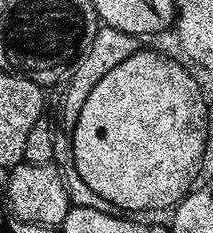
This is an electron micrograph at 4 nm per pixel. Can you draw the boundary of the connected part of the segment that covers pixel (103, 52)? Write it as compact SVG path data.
M104 26L98 27L95 38L91 38L85 53L77 59L72 74L61 83L52 85L51 91L48 93L47 112L51 117L53 137L55 138L53 163L56 164L59 174L63 178L63 186L67 186L69 202L74 208L86 208L100 212L114 211L111 202L99 198L99 194L95 194L95 190L91 190L91 186L87 186L87 182L83 182L83 178L79 178L79 170L75 166L73 131L75 130L75 122L79 118L79 110L83 110L83 102L87 102L87 94L91 94L91 90L95 90L99 78L103 78L103 74L115 70L115 66L119 66L119 62L127 62L127 58L131 58L131 54L138 51L138 37L127 34L123 30Z

